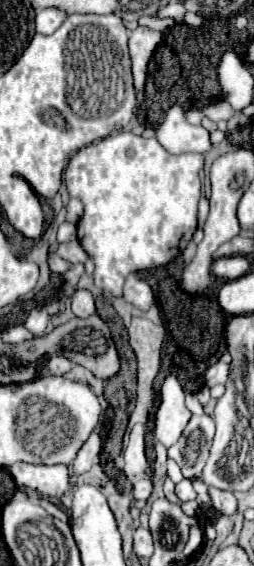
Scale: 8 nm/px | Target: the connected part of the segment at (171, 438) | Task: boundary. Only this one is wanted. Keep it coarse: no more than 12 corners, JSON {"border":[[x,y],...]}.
{"border":[[175,376],[165,378],[153,434],[169,448],[191,418]]}

